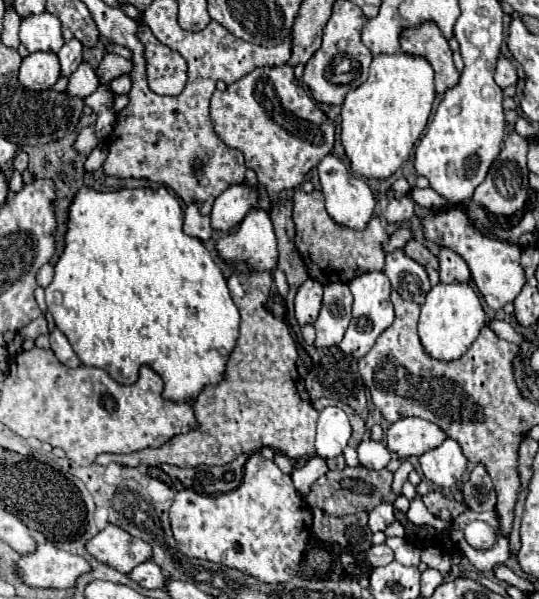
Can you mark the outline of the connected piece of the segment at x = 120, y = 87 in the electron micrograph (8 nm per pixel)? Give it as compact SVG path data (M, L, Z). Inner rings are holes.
M120 75L110 85L114 85L114 93L118 93L118 95L128 93L132 89L132 77L130 75Z

